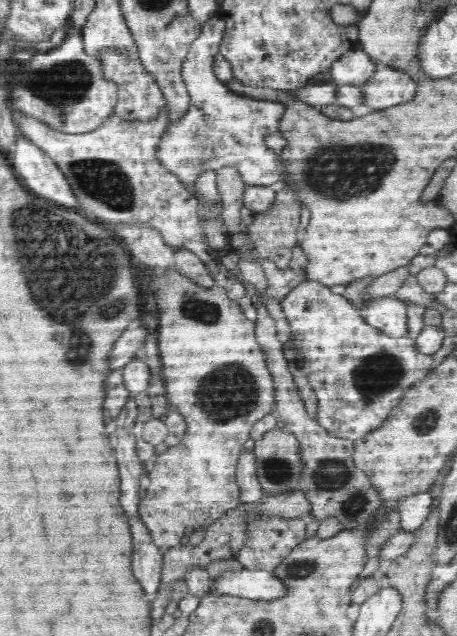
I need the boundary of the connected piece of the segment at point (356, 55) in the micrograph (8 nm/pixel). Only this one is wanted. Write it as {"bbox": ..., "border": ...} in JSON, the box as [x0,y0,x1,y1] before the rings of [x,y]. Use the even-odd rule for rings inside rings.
{"bbox":[330,46,377,86],"border":[[[356,46],[333,61],[330,72],[336,83],[362,86],[372,79],[377,65],[363,49]]]}

